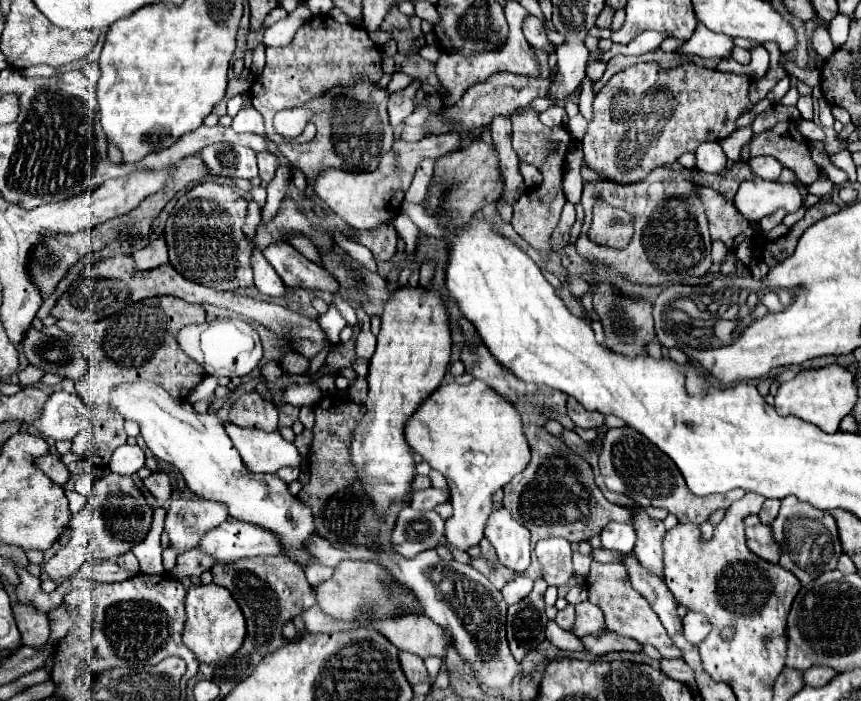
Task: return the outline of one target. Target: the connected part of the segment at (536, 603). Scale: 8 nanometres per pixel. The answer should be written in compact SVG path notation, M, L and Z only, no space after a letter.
M540 578L534 582L534 590L528 598L520 600L514 606L508 606L508 644L518 662L522 662L528 652L536 650L540 642L546 640L544 630L548 618L544 614L544 592L548 584Z

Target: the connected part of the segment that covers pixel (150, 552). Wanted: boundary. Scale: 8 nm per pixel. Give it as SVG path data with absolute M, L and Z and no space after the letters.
M164 508L154 510L154 522L148 536L134 546L134 554L140 560L140 570L144 574L162 574L162 548L160 548L160 534L164 530Z

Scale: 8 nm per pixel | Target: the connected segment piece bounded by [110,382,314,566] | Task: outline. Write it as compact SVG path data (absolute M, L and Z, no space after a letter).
M134 382L114 388L110 392L110 408L124 416L124 420L134 420L140 426L142 438L152 454L158 460L174 464L194 494L224 502L230 508L228 514L236 520L248 520L276 532L284 544L286 556L296 564L306 566L312 562L304 550L306 538L314 534L312 512L290 496L288 486L278 480L276 474L256 476L244 468L240 454L224 430L224 422L214 412L198 414L192 404L172 398L154 382Z

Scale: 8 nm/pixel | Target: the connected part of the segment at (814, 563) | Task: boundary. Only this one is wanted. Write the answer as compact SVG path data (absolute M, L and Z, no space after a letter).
M786 496L782 500L782 506L780 506L776 520L770 526L772 526L774 538L776 538L776 542L780 544L780 550L782 550L780 566L790 570L800 580L802 586L812 582L822 572L836 568L842 546L840 546L840 540L838 540L836 522L830 514L812 508L810 504L798 500L796 496Z

